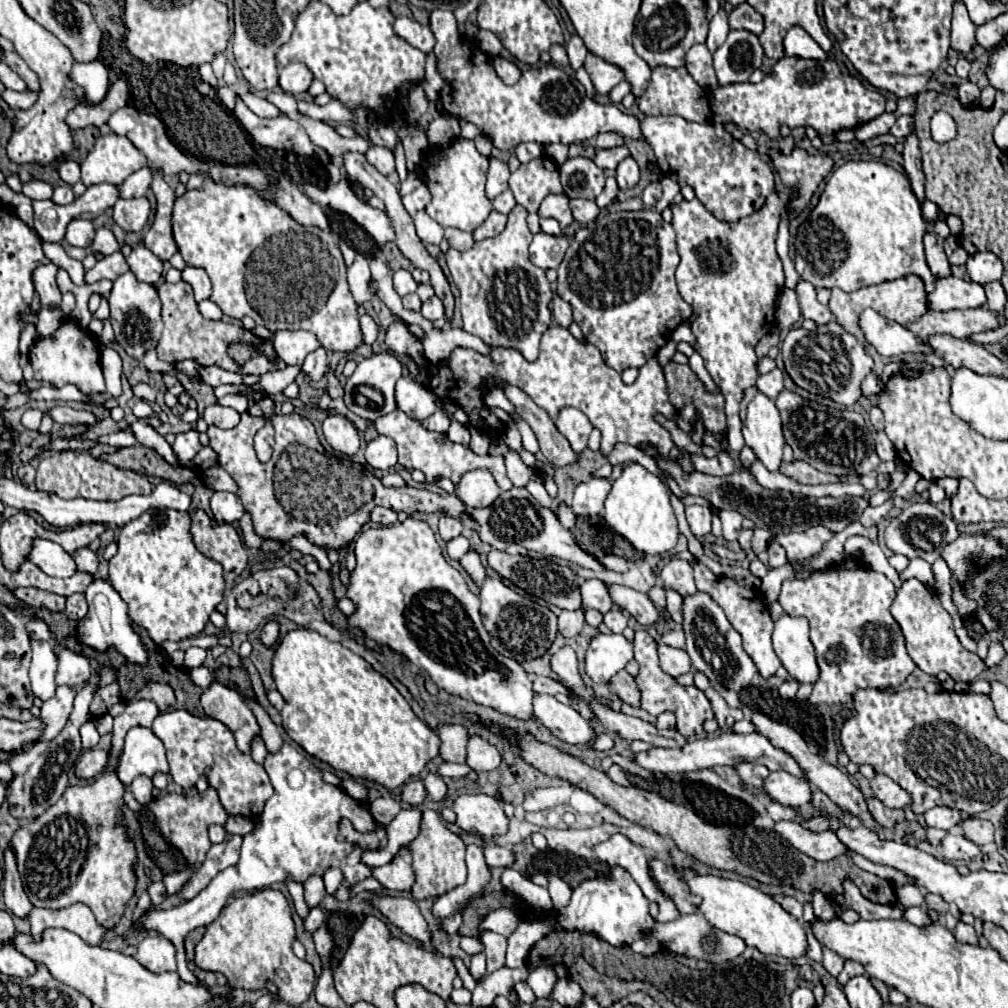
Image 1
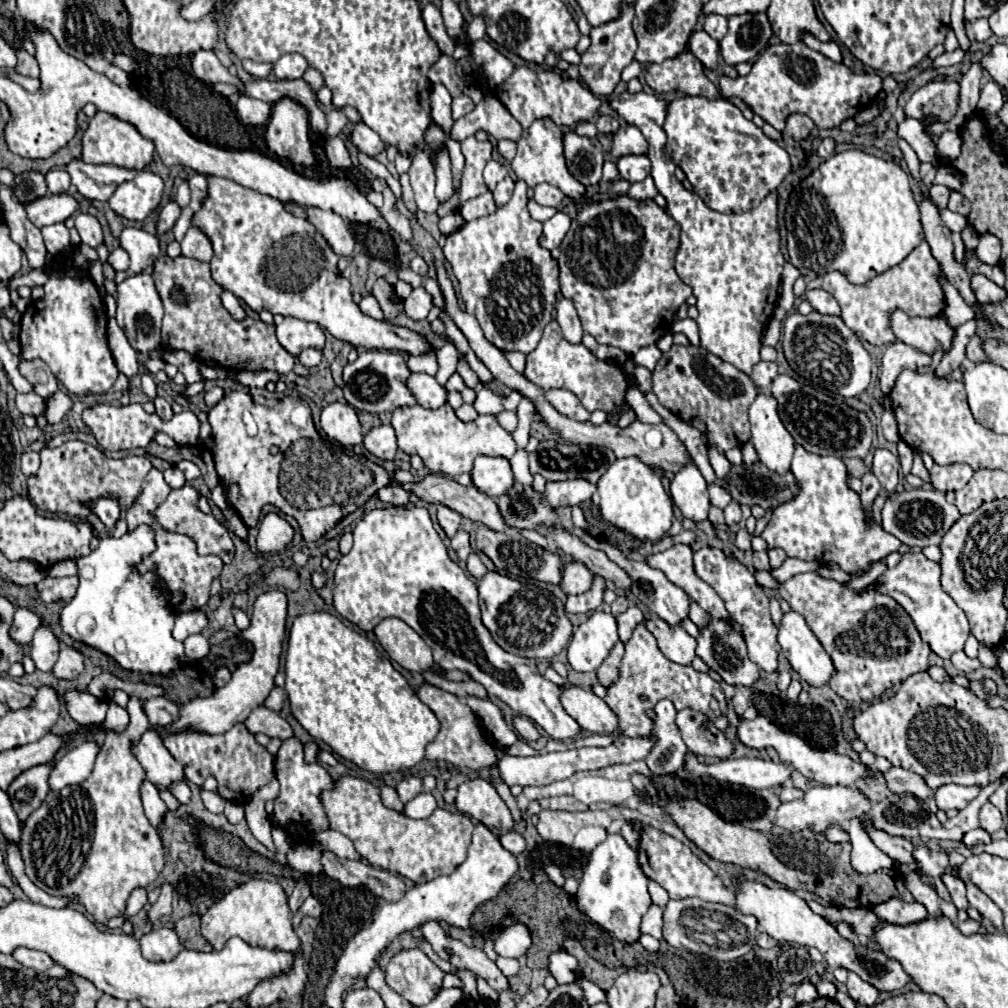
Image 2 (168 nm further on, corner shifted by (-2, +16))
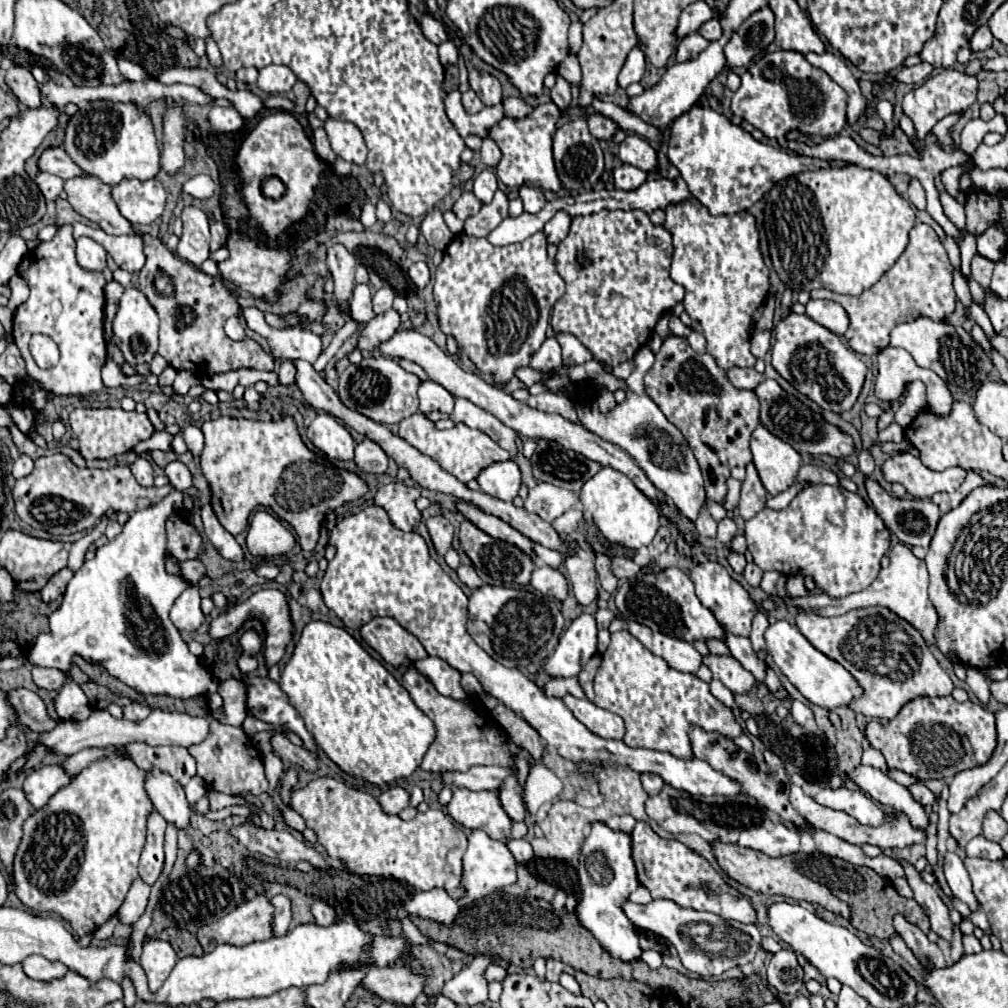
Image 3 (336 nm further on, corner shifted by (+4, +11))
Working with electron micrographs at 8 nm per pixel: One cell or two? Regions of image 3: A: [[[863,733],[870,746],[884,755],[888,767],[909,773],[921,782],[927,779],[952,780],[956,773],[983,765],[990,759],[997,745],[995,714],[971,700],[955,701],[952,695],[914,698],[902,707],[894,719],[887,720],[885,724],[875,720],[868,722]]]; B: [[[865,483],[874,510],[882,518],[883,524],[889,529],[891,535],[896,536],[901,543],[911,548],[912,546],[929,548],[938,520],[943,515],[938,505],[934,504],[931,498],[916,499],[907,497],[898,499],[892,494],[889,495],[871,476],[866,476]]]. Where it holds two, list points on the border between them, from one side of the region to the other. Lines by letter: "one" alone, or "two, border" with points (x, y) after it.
A: one
B: one

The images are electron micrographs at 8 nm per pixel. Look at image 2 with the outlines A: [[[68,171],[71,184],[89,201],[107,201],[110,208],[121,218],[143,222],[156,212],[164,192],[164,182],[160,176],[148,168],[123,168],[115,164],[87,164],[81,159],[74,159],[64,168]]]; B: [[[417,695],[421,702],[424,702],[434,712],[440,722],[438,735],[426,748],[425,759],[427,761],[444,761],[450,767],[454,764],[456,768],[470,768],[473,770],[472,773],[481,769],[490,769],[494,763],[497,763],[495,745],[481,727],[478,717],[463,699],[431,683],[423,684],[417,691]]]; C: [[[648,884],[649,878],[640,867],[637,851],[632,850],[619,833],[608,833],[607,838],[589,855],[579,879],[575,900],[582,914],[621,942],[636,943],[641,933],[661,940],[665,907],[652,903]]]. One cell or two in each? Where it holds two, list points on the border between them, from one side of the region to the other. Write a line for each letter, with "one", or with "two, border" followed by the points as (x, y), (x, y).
A: two, border (140, 170), (131, 179), (120, 183), (106, 200)
B: one
C: two, border (653, 905), (641, 917), (641, 932)

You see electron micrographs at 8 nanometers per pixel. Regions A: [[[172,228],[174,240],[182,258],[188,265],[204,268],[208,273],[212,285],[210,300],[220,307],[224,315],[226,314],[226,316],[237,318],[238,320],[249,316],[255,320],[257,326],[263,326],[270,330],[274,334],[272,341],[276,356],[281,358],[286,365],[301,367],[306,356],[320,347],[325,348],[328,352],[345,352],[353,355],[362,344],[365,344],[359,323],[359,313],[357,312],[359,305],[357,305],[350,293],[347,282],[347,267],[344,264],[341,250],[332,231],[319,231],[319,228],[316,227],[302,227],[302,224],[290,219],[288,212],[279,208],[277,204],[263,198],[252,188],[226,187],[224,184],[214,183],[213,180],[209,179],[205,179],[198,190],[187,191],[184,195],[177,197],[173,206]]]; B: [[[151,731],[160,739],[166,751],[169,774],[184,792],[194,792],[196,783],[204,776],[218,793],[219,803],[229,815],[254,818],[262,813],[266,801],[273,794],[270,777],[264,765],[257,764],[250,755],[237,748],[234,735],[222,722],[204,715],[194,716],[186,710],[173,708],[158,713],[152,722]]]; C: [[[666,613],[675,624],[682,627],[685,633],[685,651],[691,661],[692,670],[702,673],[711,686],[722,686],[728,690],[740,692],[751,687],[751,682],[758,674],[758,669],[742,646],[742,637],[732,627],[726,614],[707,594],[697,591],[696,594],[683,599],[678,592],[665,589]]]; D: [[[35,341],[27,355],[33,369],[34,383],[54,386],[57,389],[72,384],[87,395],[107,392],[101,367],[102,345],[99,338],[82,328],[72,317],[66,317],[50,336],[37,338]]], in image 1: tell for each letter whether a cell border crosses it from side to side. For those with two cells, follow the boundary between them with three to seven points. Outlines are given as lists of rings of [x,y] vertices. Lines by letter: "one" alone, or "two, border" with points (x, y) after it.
A: two, border (273, 333), (280, 329), (306, 329), (315, 336), (321, 346)
B: one
C: two, border (683, 599), (682, 613), (681, 626)
D: one

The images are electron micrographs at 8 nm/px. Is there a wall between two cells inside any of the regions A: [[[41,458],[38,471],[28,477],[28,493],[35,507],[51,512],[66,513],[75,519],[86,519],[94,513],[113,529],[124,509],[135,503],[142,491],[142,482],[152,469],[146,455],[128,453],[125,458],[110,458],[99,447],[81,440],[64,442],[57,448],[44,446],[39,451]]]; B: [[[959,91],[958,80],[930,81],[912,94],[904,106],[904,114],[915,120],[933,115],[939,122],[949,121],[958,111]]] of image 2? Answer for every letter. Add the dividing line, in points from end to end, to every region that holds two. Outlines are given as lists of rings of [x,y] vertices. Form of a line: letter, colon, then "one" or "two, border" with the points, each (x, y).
A: two, border (124, 508), (114, 497), (104, 494), (92, 499), (87, 504), (91, 512)
B: one

